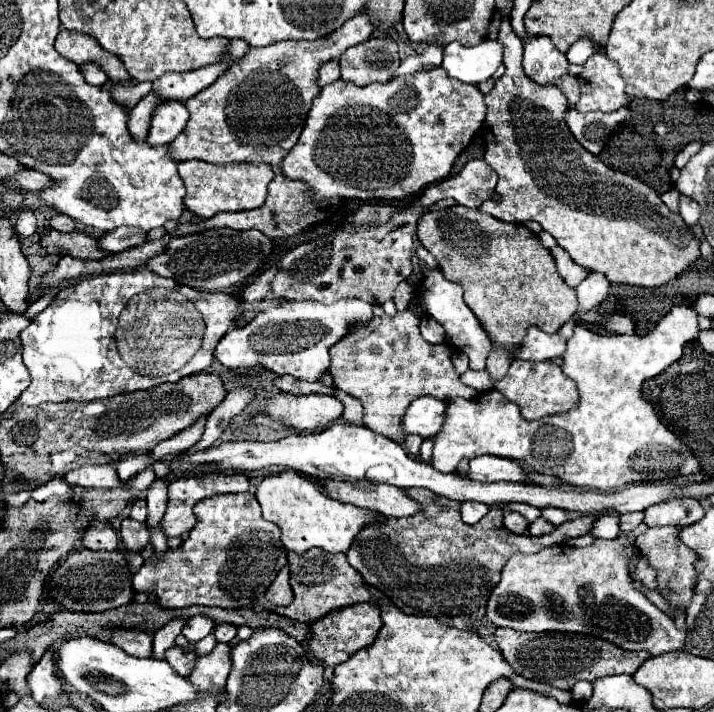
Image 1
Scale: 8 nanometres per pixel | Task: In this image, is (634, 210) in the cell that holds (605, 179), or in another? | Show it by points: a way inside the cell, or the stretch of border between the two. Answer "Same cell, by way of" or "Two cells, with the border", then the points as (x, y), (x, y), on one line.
Same cell, by way of (619, 195)

